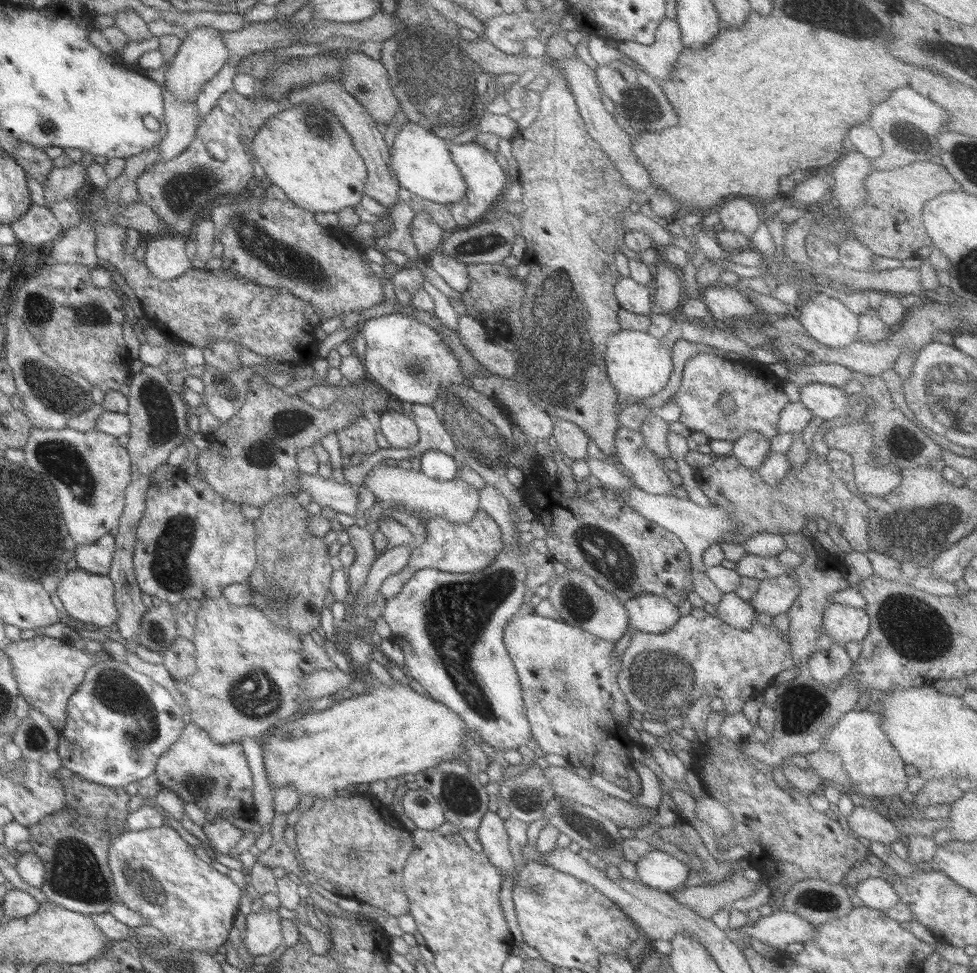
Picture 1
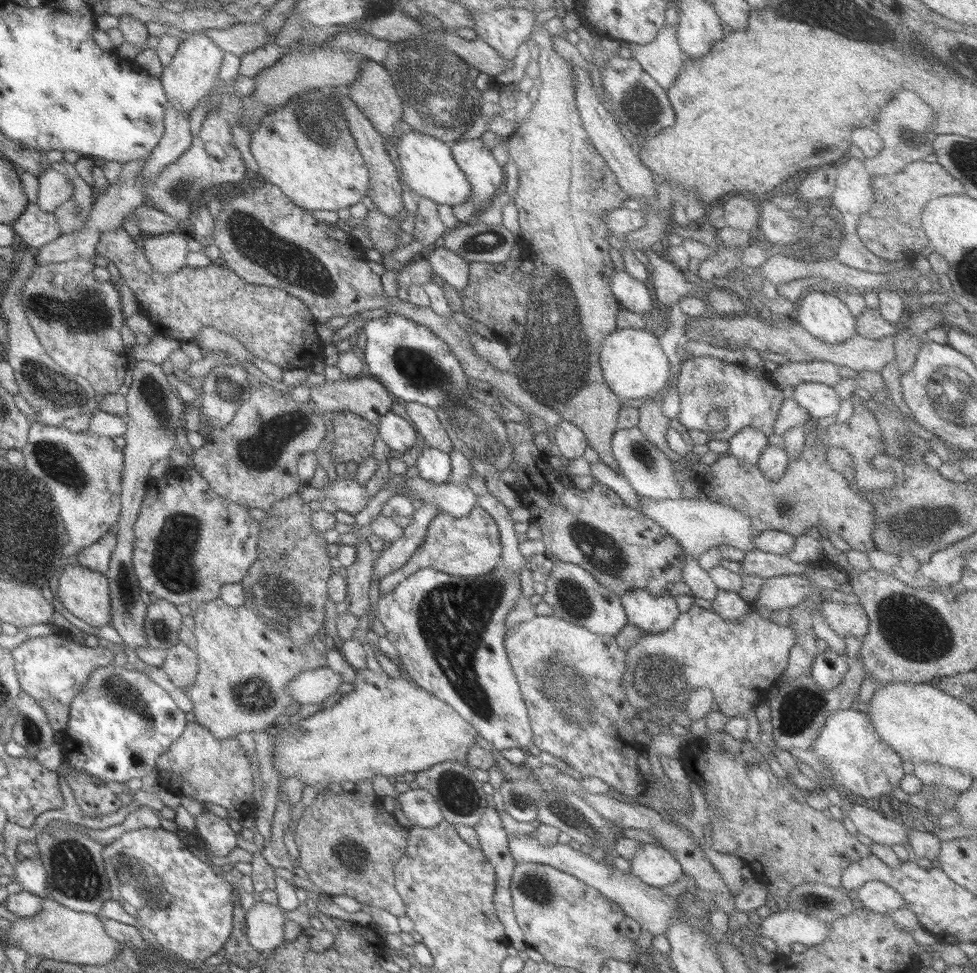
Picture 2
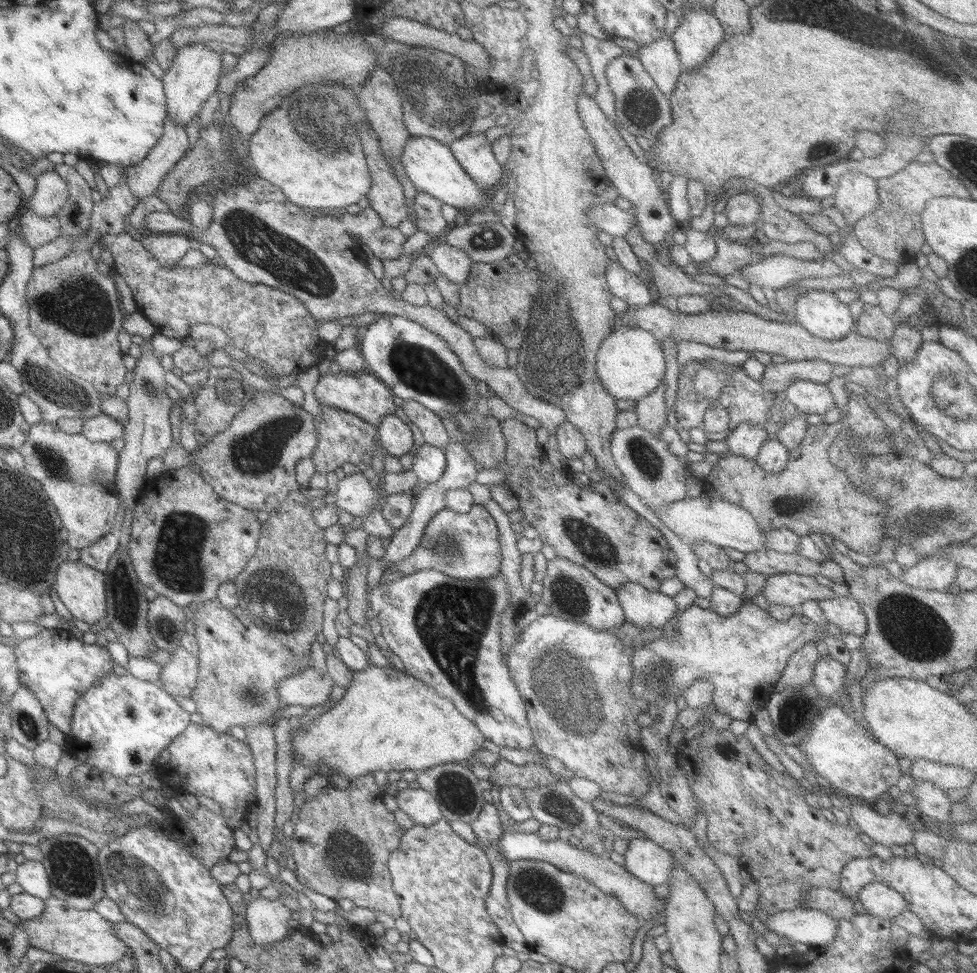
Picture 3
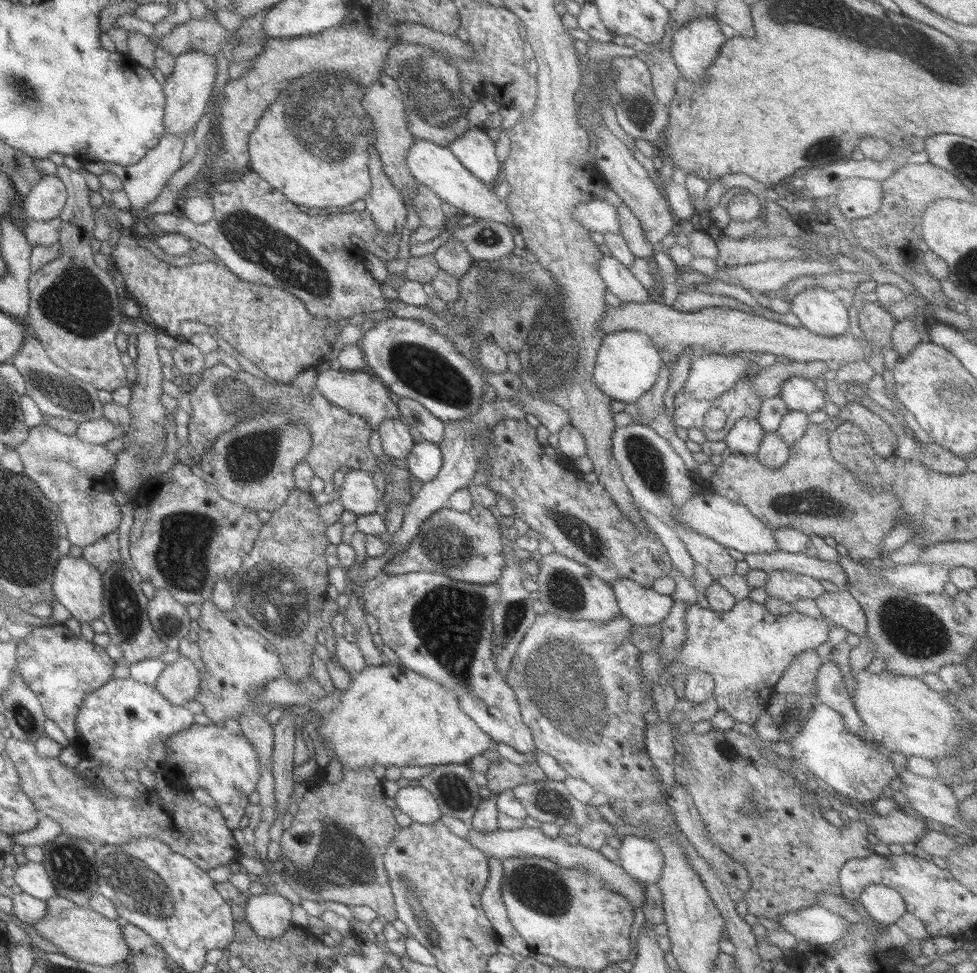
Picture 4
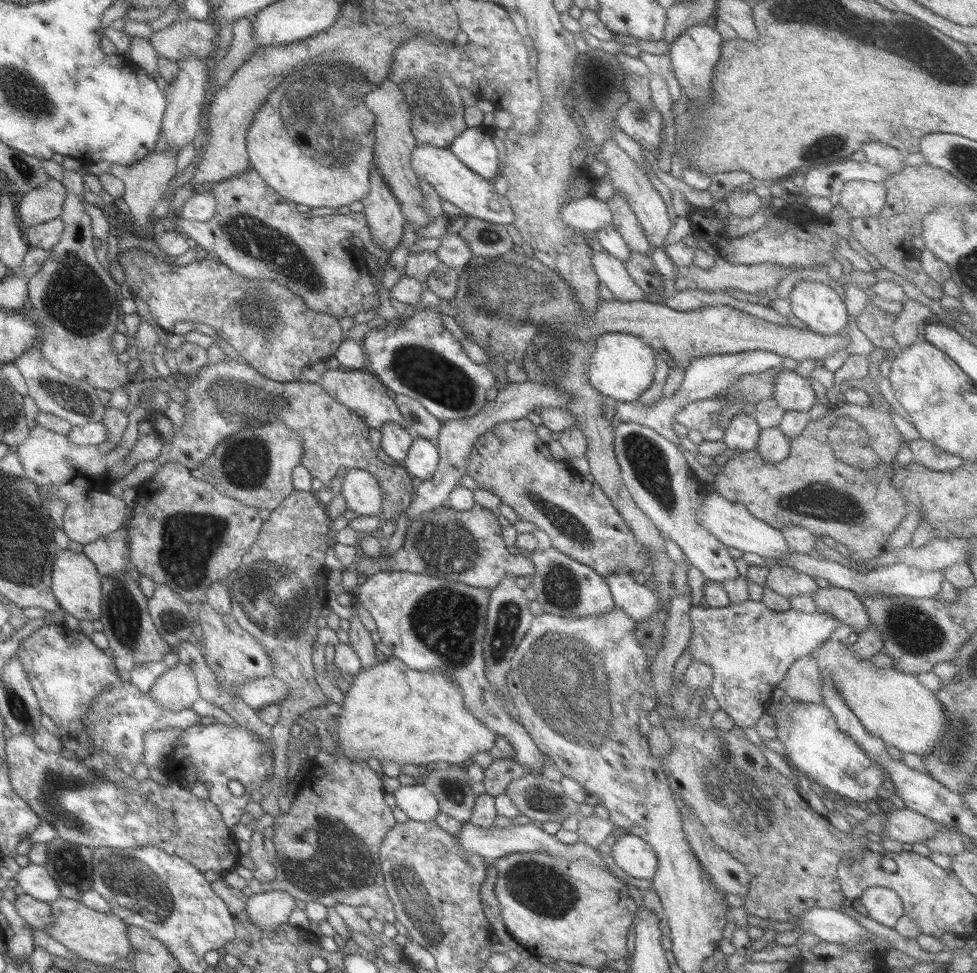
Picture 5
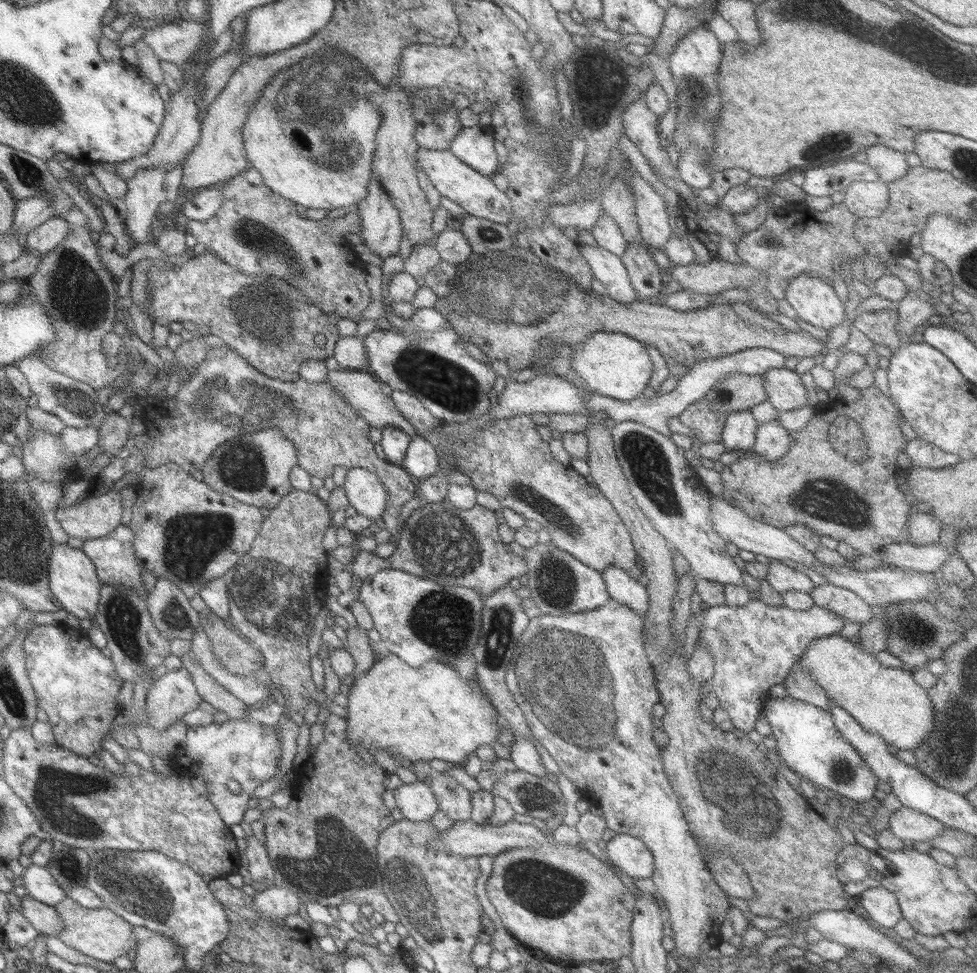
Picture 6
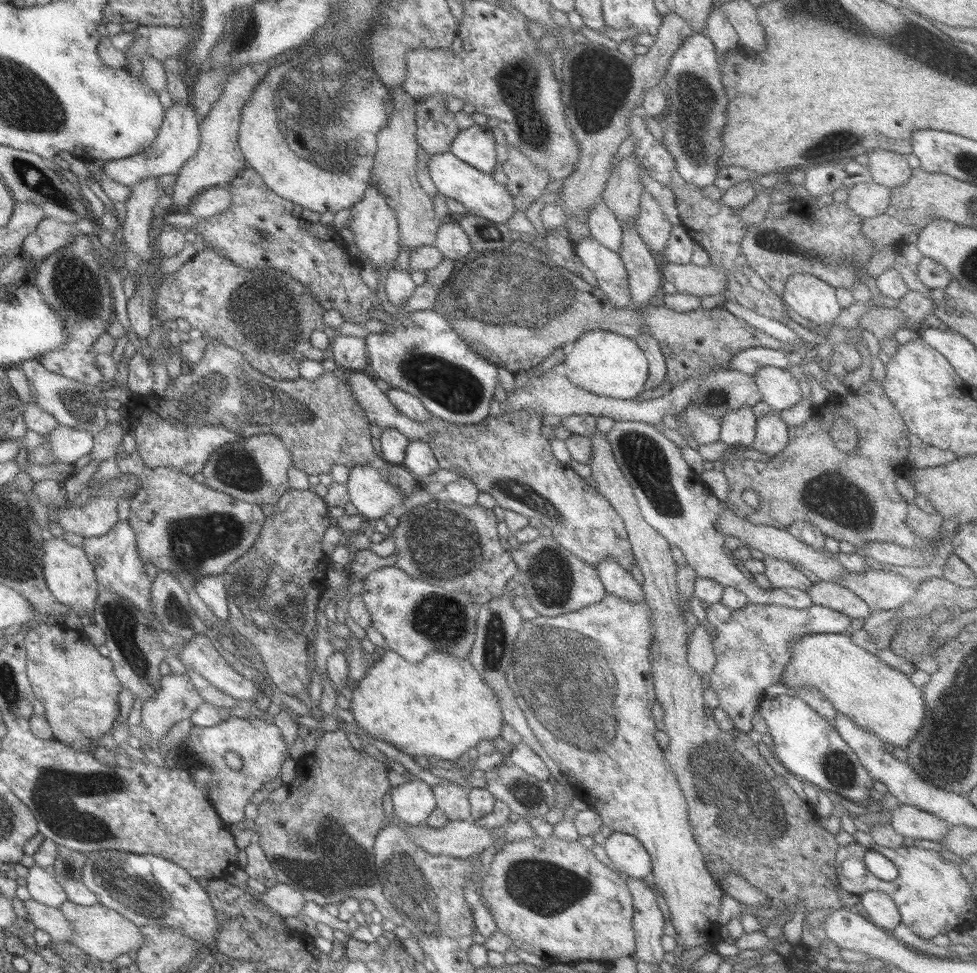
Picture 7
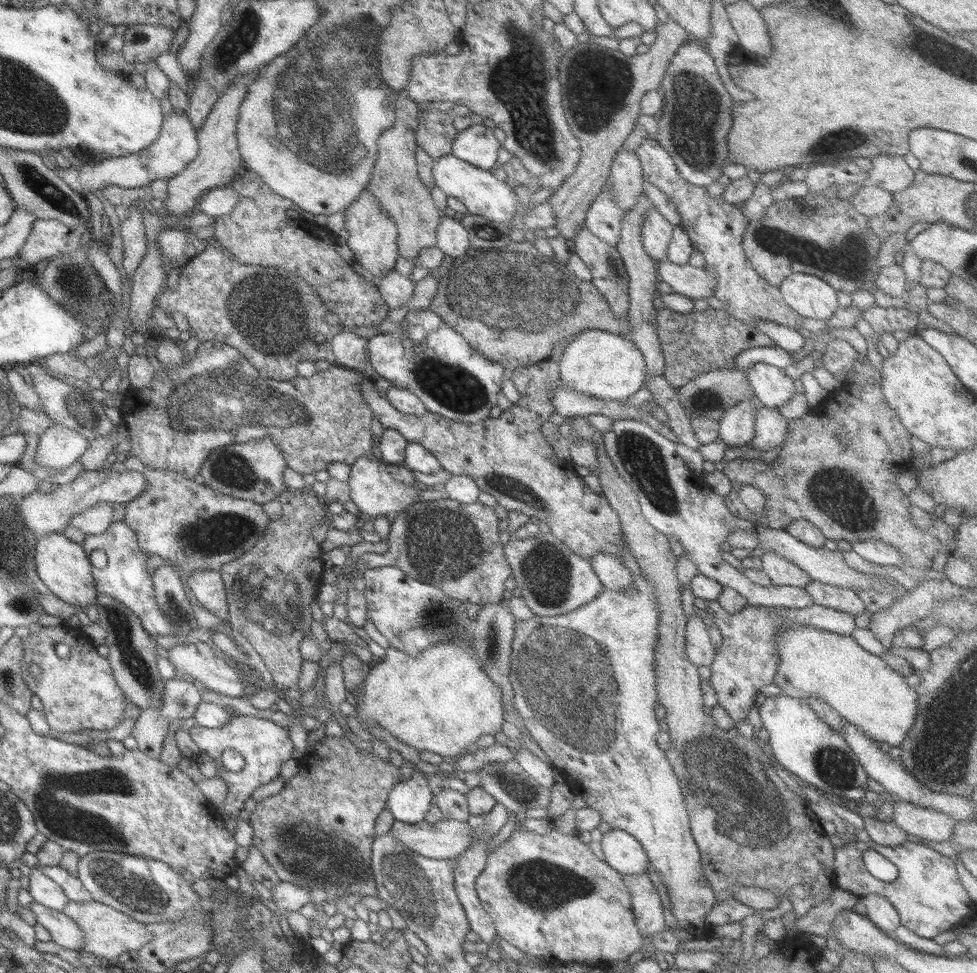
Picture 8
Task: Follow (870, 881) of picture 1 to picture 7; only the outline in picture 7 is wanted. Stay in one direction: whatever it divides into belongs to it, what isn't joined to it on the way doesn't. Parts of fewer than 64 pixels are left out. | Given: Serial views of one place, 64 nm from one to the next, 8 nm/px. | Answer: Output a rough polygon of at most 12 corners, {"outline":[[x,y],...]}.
{"outline":[[883,892],[857,896],[866,919],[886,932],[900,922],[893,900]]}

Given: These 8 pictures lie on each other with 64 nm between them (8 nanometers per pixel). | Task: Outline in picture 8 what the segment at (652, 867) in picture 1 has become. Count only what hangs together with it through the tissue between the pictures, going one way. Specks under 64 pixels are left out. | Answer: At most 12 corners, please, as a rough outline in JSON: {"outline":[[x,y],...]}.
{"outline":[[609,830],[600,840],[603,860],[621,875],[649,864],[629,834]]}

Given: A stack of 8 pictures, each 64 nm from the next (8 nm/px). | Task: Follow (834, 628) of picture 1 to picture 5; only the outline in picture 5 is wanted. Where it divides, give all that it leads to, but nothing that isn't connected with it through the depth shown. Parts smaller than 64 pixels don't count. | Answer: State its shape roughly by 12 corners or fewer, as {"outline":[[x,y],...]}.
{"outline":[[817,587],[810,596],[817,611],[859,634],[869,625],[854,592]]}

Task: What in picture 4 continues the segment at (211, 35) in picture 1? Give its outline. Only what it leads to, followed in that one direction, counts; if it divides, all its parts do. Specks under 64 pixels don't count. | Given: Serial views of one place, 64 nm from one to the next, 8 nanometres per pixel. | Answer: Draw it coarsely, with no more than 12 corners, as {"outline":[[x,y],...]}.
{"outline":[[181,52],[162,84],[165,134],[184,138],[209,102],[215,56]]}

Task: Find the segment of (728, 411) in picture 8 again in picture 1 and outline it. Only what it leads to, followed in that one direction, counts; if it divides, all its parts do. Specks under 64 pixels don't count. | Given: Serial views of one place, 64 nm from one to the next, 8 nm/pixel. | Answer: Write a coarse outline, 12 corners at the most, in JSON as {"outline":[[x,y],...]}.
{"outline":[[747,431],[731,443],[731,456],[748,469],[761,465],[769,442]]}

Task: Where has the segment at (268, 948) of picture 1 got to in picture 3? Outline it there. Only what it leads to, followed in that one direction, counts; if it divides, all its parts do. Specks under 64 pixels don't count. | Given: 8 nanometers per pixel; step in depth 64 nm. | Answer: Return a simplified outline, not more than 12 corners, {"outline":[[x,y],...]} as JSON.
{"outline":[[252,898],[243,916],[251,942],[287,934],[290,913],[279,899]]}

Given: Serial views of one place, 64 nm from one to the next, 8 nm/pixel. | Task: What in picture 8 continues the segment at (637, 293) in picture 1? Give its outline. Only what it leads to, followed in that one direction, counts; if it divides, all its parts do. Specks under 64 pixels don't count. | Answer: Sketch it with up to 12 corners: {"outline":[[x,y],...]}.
{"outline":[[584,228],[570,251],[617,318],[626,316],[628,279],[617,250]]}

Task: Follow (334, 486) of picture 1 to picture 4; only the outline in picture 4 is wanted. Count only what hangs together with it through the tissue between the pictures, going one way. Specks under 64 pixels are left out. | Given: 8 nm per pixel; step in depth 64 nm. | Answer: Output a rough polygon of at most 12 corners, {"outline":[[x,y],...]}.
{"outline":[[344,474],[336,495],[356,517],[373,513],[379,498],[370,474]]}

